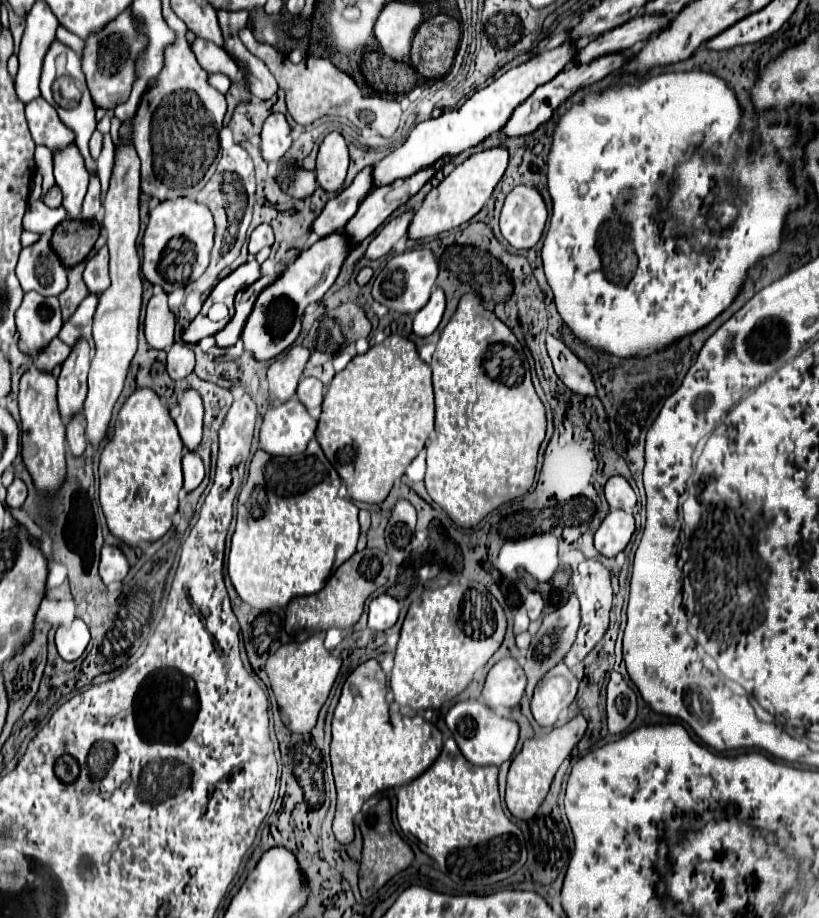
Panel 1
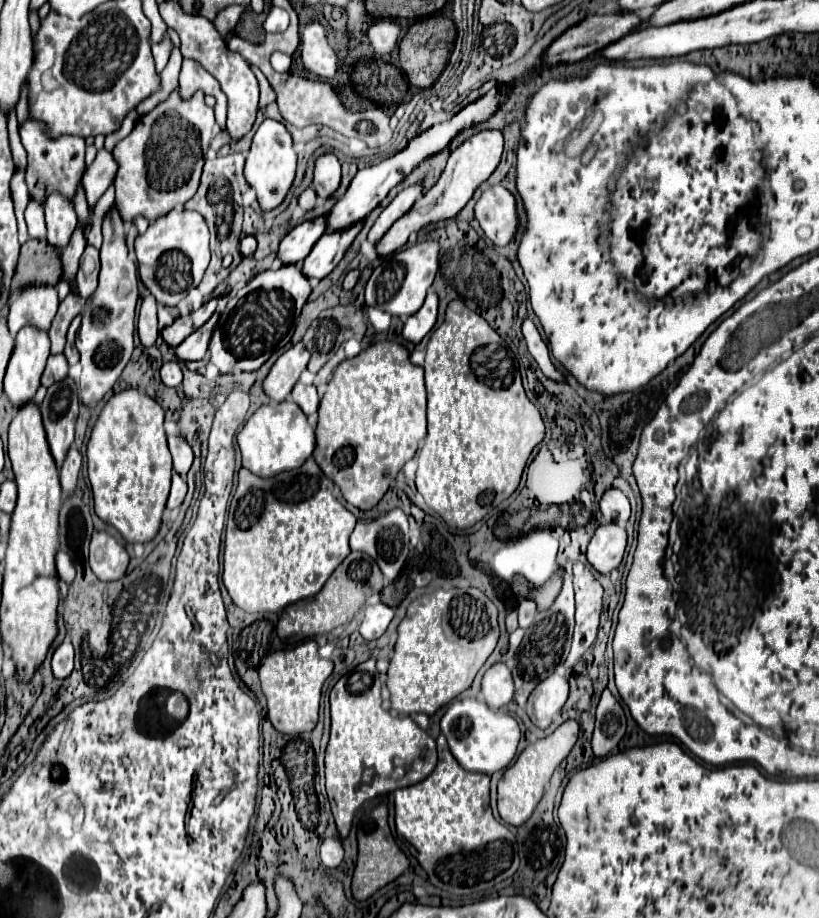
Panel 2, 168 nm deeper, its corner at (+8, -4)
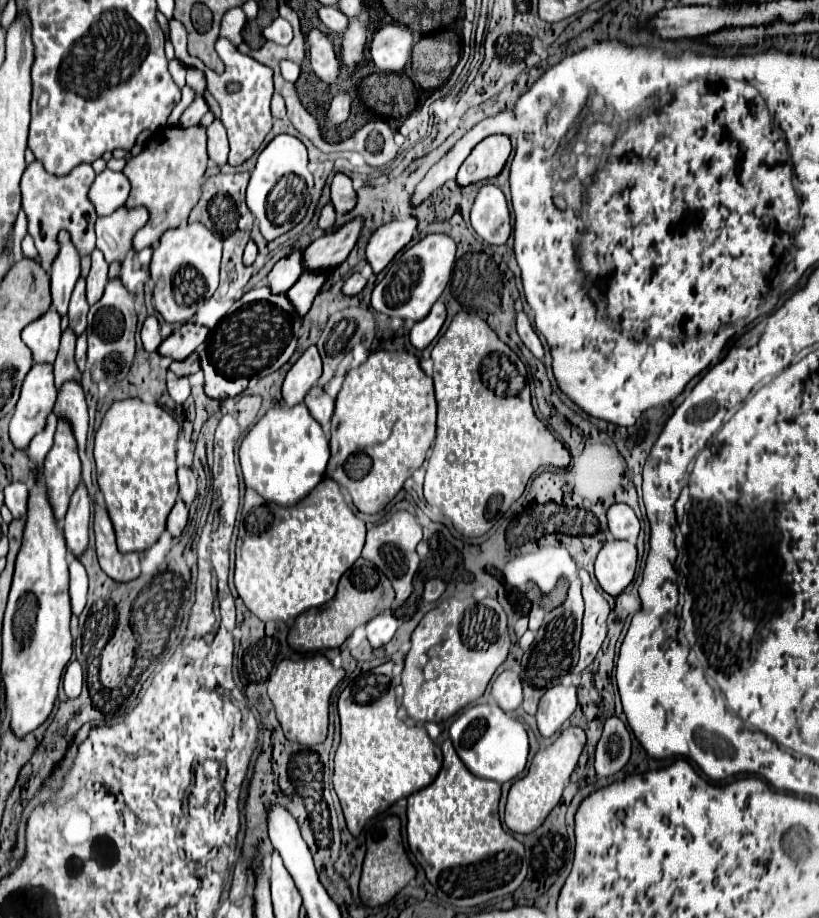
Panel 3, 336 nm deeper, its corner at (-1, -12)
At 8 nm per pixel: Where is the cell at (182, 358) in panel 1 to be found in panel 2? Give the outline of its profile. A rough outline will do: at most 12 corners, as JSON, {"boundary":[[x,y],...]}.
{"boundary":[[177,361],[161,367],[161,381],[167,387],[179,387],[183,373]]}

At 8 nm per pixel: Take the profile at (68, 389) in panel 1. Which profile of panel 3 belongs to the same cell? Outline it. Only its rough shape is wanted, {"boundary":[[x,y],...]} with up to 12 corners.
{"boundary":[[58,417],[44,459],[54,515],[62,523],[80,483],[78,443]]}

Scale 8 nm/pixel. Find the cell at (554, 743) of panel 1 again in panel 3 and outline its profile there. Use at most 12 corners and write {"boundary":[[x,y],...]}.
{"boundary":[[580,727],[534,755],[512,783],[504,823],[532,833],[578,763]]}

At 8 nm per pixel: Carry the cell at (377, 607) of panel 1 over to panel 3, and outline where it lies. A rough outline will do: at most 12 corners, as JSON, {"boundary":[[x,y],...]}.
{"boundary":[[386,611],[368,625],[368,641],[382,647],[392,641],[398,619]]}

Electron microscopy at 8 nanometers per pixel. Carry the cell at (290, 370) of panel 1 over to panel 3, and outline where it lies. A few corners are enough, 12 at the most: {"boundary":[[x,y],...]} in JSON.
{"boundary":[[308,347],[288,371],[282,397],[288,407],[304,401],[322,375],[318,349]]}

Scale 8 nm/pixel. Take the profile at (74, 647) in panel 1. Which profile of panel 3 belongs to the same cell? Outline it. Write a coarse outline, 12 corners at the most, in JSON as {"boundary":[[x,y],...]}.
{"boundary":[[72,661],[64,673],[64,691],[78,697],[84,673],[78,661]]}

